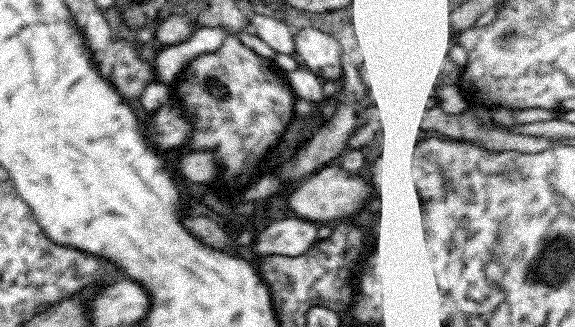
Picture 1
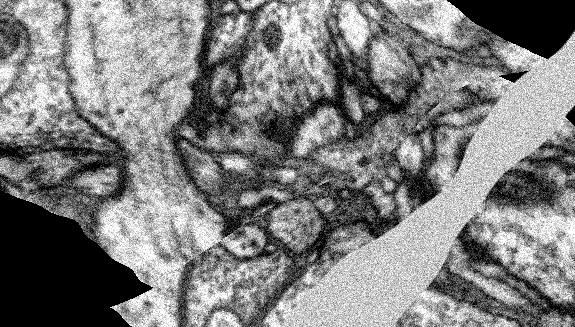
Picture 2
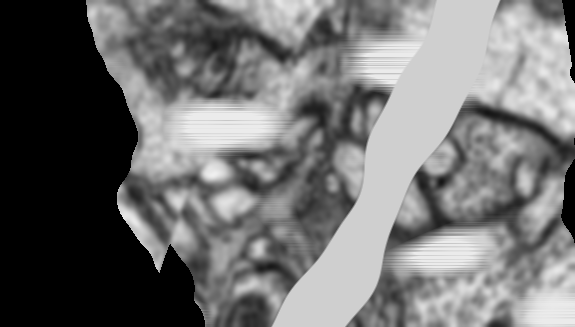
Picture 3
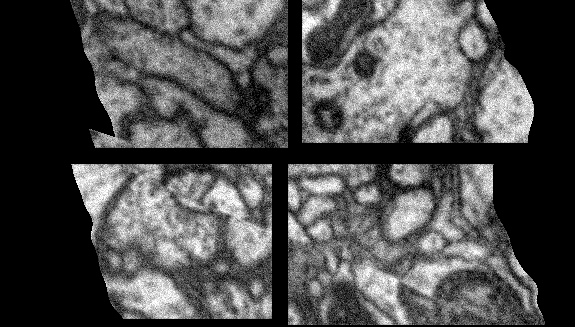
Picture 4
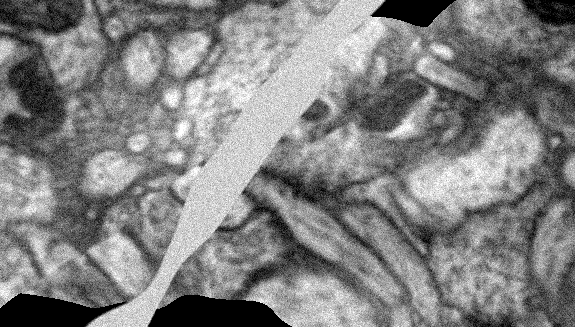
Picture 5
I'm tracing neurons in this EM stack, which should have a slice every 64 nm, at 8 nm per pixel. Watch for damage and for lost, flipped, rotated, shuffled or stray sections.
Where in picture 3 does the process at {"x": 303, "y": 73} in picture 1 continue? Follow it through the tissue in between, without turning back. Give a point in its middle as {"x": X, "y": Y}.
{"x": 279, "y": 161}

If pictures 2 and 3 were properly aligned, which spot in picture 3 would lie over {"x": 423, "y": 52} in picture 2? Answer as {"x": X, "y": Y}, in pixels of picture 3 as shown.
{"x": 200, "y": 226}

